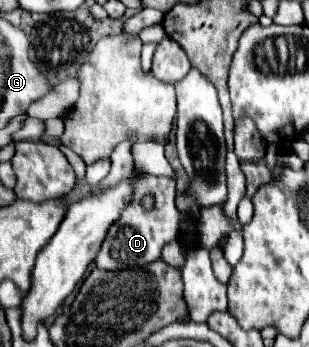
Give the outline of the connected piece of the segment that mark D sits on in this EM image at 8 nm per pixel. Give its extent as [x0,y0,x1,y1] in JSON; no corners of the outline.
[95,174,179,270]

